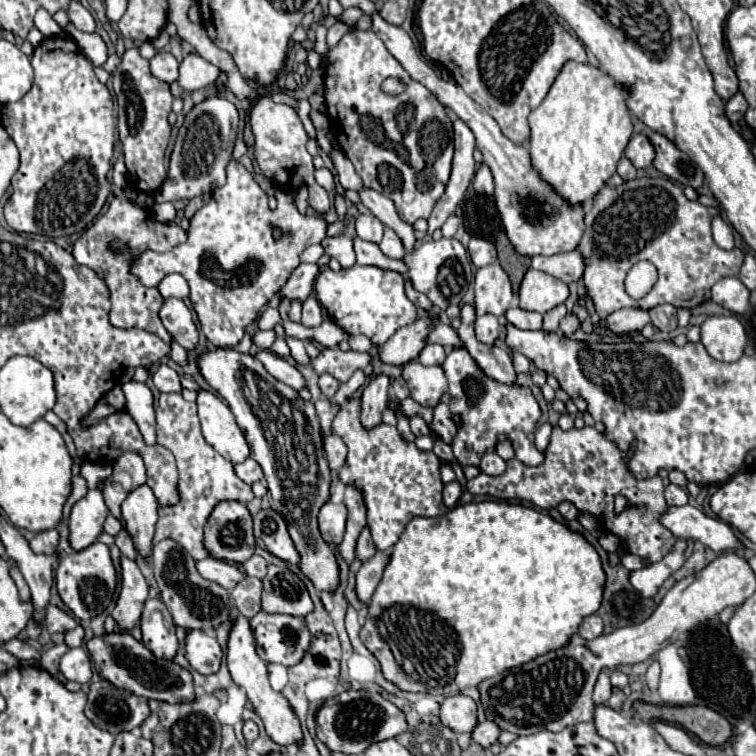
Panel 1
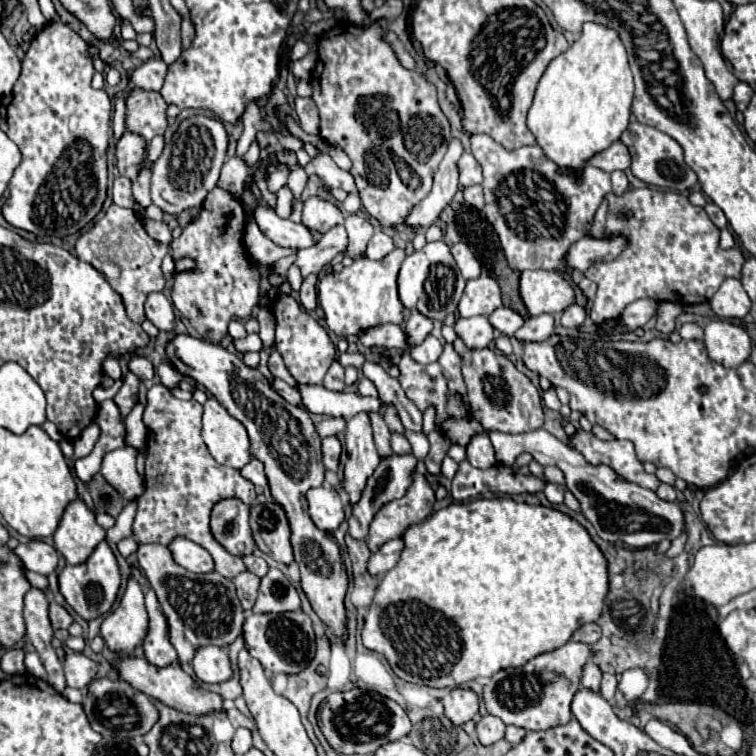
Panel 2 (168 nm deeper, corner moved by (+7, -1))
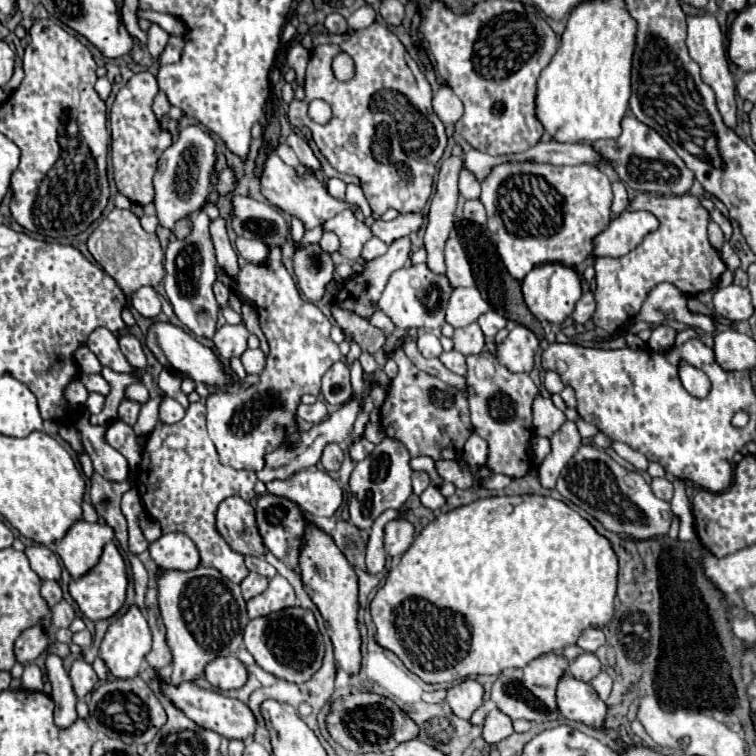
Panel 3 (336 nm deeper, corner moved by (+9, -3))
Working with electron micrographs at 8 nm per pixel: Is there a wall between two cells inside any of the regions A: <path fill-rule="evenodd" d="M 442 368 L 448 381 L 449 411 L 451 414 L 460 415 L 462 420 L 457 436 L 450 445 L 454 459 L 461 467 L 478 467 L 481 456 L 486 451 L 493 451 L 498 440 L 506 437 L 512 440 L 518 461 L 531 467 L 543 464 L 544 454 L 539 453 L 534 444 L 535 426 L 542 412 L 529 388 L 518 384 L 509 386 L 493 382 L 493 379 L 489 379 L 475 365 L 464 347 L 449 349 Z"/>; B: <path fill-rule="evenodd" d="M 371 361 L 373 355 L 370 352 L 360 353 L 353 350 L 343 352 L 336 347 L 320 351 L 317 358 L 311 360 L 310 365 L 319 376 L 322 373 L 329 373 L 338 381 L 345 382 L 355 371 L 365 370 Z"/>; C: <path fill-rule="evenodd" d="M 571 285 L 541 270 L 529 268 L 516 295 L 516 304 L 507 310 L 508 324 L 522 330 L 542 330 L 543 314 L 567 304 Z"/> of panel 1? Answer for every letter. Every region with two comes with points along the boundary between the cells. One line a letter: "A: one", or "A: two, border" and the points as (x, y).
A: one
B: one
C: two, border (515, 304), (526, 310), (533, 310), (542, 314)

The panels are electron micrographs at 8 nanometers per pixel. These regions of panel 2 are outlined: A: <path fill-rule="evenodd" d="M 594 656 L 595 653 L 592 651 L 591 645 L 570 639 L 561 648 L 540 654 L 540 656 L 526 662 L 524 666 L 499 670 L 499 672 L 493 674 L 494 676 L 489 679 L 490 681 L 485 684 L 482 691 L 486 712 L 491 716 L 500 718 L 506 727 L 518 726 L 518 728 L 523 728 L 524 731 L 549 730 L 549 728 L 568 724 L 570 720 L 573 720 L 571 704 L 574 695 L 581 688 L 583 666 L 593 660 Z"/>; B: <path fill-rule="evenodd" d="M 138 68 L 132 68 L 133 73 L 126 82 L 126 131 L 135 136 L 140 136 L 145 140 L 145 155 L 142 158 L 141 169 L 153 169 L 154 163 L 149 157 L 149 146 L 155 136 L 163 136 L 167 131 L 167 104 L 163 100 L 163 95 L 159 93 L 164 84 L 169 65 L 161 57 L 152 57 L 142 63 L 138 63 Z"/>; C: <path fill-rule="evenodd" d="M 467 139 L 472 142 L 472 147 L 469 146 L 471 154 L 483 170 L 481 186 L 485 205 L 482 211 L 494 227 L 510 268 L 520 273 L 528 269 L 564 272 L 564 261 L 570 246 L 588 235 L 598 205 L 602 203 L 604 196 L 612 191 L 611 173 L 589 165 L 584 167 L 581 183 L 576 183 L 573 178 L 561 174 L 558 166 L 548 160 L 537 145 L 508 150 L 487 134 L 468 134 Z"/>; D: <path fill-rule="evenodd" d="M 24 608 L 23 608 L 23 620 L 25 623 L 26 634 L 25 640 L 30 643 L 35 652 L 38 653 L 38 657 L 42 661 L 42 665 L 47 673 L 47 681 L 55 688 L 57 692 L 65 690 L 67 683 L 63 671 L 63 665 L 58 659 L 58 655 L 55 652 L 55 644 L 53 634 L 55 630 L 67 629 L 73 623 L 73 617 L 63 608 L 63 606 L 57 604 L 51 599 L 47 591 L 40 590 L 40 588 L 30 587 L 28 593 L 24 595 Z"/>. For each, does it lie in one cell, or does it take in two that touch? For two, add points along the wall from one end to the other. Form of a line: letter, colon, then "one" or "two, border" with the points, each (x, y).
A: one
B: two, border (127, 90), (133, 86), (139, 86), (143, 89), (158, 91)
C: one
D: two, border (51, 599), (48, 602), (48, 619), (53, 631)

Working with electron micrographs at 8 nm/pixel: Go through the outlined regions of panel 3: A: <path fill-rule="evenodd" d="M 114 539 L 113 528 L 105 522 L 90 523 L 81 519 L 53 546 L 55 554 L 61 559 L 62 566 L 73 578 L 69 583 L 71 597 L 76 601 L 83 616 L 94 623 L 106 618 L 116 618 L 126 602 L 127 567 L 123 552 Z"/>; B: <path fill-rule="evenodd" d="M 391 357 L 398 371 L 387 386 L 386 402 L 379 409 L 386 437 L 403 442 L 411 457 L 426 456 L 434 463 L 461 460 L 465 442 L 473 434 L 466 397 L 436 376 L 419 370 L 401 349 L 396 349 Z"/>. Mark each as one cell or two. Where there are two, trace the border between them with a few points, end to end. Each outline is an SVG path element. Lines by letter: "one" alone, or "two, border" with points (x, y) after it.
A: two, border (113, 541), (109, 541), (103, 547), (99, 560), (90, 569), (80, 577), (73, 579)
B: one

